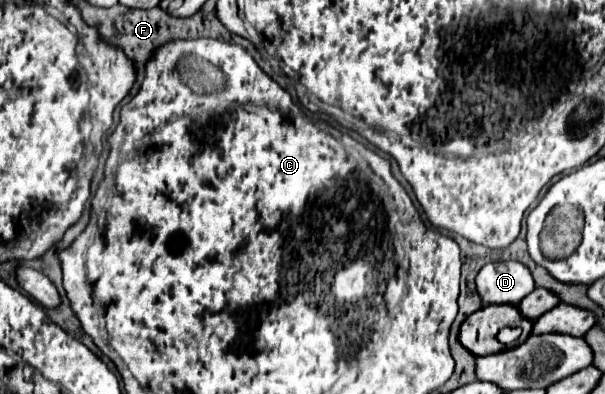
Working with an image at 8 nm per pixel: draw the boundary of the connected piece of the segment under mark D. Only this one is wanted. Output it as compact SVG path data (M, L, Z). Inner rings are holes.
M518 260L486 264L476 276L484 304L520 304L536 288L532 272Z

